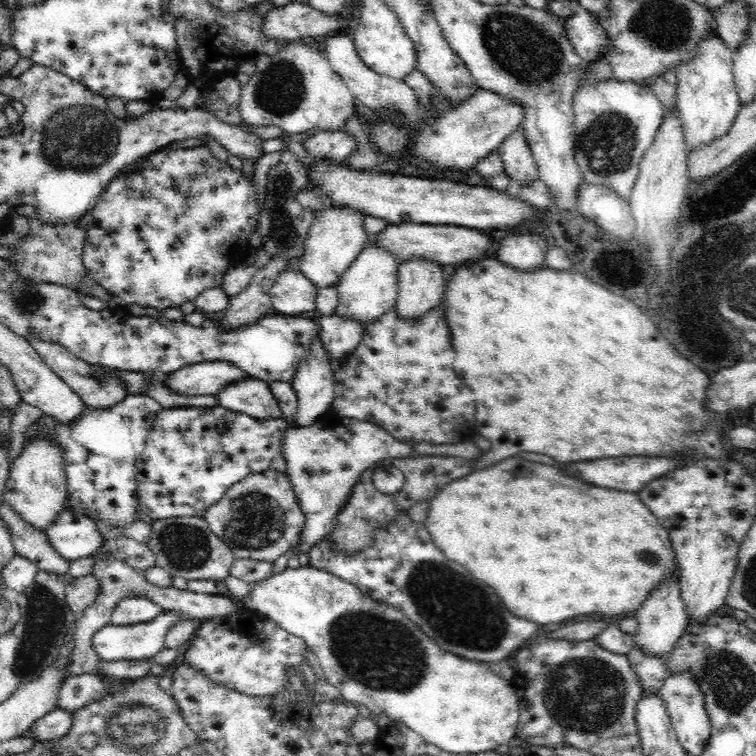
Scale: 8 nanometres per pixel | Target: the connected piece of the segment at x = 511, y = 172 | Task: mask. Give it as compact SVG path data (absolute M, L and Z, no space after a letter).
M521 127L509 134L498 149L506 174L512 180L524 186L524 182L538 179L537 165Z

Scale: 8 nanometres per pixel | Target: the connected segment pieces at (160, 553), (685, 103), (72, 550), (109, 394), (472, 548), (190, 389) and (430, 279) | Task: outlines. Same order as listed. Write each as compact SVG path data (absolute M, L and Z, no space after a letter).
M184 516L156 520L151 525L151 538L147 543L156 556L156 564L172 577L190 580L220 580L230 575L230 564L235 557L232 550L216 537L202 517Z
M715 34L706 36L702 42L698 56L688 64L676 68L677 76L676 97L677 97L677 115L682 125L684 133L684 151L686 156L696 149L707 147L712 141L721 139L732 126L734 119L737 117L741 103L735 88L733 73L733 52L726 47L726 44Z
M66 508L45 534L58 555L70 562L92 557L104 540L92 519L70 508Z
M36 339L27 340L34 350L44 359L44 362L50 367L54 374L58 375L72 391L78 394L85 406L92 408L108 408L114 406L117 402L122 402L127 393L126 385L113 374L111 369L100 365L88 364L85 360L78 358L76 355L67 351L60 344L50 343L48 341L40 341Z
M504 458L502 462L498 462L498 464L490 466L490 468L484 468L484 470L474 469L470 474L466 474L464 478L453 480L450 484L440 488L434 498L429 500L428 508L429 512L424 524L438 550L446 555L448 560L454 560L454 562L462 564L468 572L472 572L474 578L490 584L496 590L496 594L500 594L500 600L506 604L506 608L514 616L531 620L536 624L550 624L550 622L558 624L558 622L564 622L564 620L568 620L572 616L592 614L592 612L602 614L602 618L622 616L624 612L627 612L627 615L634 614L640 608L642 600L646 600L646 596L654 588L658 587L663 579L670 577L671 573L676 573L678 568L675 551L669 540L669 533L660 525L650 509L642 503L638 492L596 488L596 486L586 484L586 482L582 482L578 478L566 476L558 468L528 462L528 460L522 460L522 458Z
M202 361L166 373L161 381L172 393L192 397L212 396L220 388L242 378L248 378L248 375L226 361Z
M412 259L398 265L394 310L406 322L417 321L437 308L446 284L438 263Z

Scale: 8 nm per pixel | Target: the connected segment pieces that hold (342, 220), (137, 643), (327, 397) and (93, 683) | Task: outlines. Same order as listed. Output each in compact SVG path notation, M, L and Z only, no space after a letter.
M329 204L325 212L316 212L305 240L304 252L296 261L295 267L306 275L306 278L316 286L324 288L335 286L343 272L356 260L358 254L370 240L364 228L365 212L359 208Z
M162 610L152 620L126 626L112 625L110 622L94 633L92 645L100 661L143 660L154 657L165 648L165 636L175 624L188 619L177 610Z
M316 335L307 352L307 357L301 360L296 374L290 382L297 398L297 406L294 416L288 421L289 427L309 427L317 422L319 416L326 414L335 397L334 371L335 369L330 365L330 359L326 355L326 349L322 347L320 337Z
M85 674L68 677L56 690L54 708L74 713L77 708L86 706L90 700L106 695L106 687L98 675Z

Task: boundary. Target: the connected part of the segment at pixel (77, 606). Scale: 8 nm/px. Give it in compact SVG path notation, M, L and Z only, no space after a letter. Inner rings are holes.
M90 574L84 577L71 579L66 588L65 601L69 610L81 615L87 606L90 606L100 594L102 585L98 578Z

